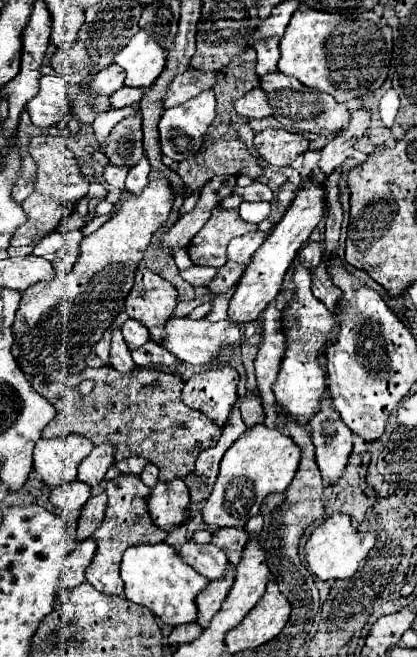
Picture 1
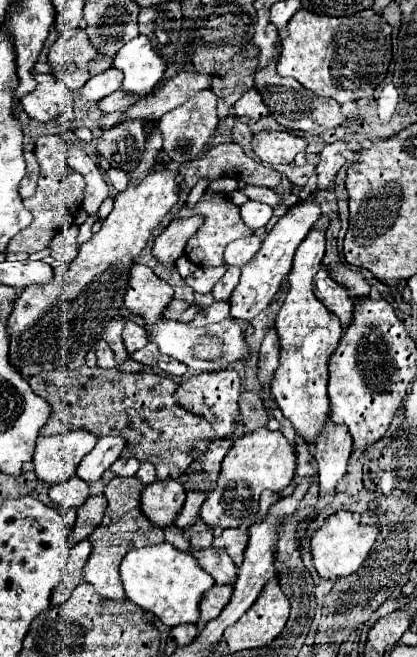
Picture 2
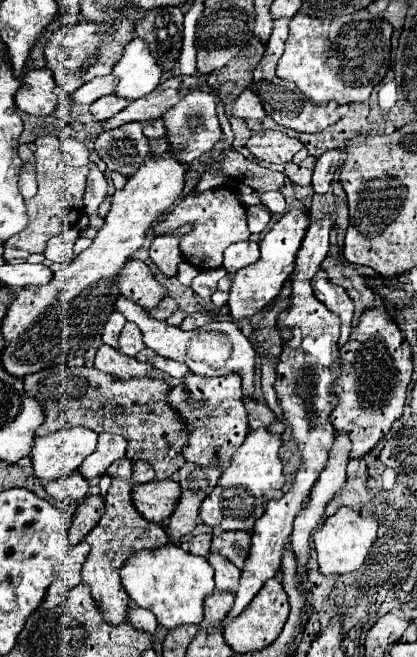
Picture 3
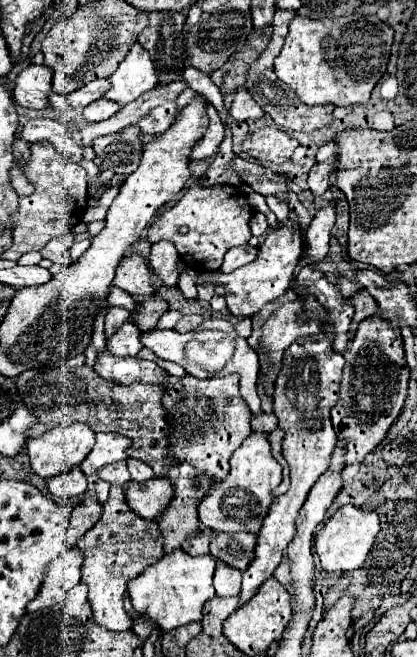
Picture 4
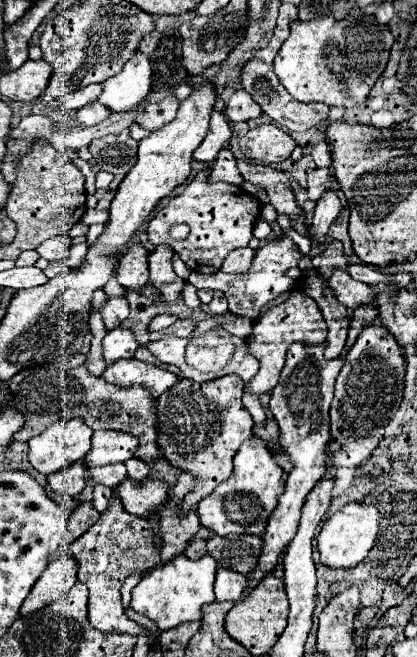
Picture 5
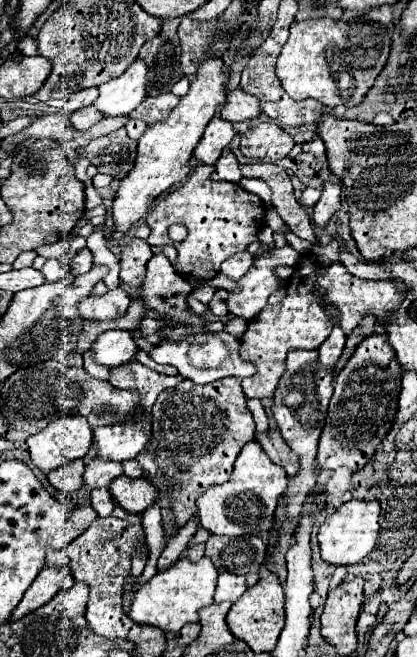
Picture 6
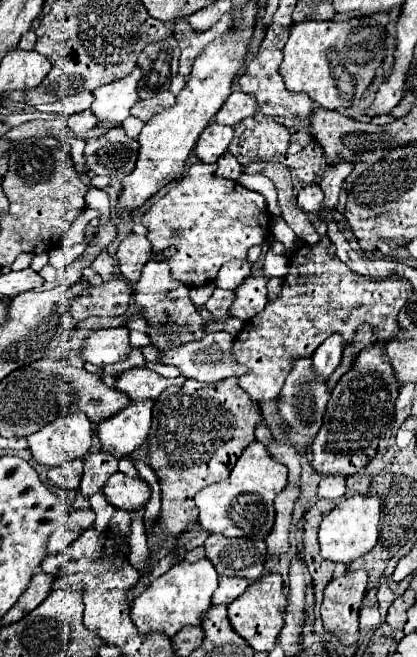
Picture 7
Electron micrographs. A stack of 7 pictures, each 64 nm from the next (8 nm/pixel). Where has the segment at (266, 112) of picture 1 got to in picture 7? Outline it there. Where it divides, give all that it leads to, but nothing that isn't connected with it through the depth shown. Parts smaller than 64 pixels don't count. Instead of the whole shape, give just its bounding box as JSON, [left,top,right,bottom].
[214,90,256,126]

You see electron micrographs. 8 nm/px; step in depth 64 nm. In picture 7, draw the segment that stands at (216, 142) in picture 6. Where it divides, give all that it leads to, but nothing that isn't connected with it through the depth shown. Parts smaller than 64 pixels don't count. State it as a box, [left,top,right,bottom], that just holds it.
[196,124,234,164]

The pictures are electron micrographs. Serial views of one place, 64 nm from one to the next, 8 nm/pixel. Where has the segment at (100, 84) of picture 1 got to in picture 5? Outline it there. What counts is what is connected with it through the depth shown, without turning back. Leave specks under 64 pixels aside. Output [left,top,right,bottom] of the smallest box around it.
[60,84,102,110]

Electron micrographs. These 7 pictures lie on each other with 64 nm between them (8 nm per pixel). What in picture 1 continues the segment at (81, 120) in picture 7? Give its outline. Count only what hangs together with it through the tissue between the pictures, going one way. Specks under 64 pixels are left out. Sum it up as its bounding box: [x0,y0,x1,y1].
[110,88,142,108]

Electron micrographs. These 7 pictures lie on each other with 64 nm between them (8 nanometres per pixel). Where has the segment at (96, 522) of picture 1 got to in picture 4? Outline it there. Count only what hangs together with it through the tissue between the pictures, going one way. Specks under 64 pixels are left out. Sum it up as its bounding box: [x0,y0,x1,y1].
[66,498,102,546]

